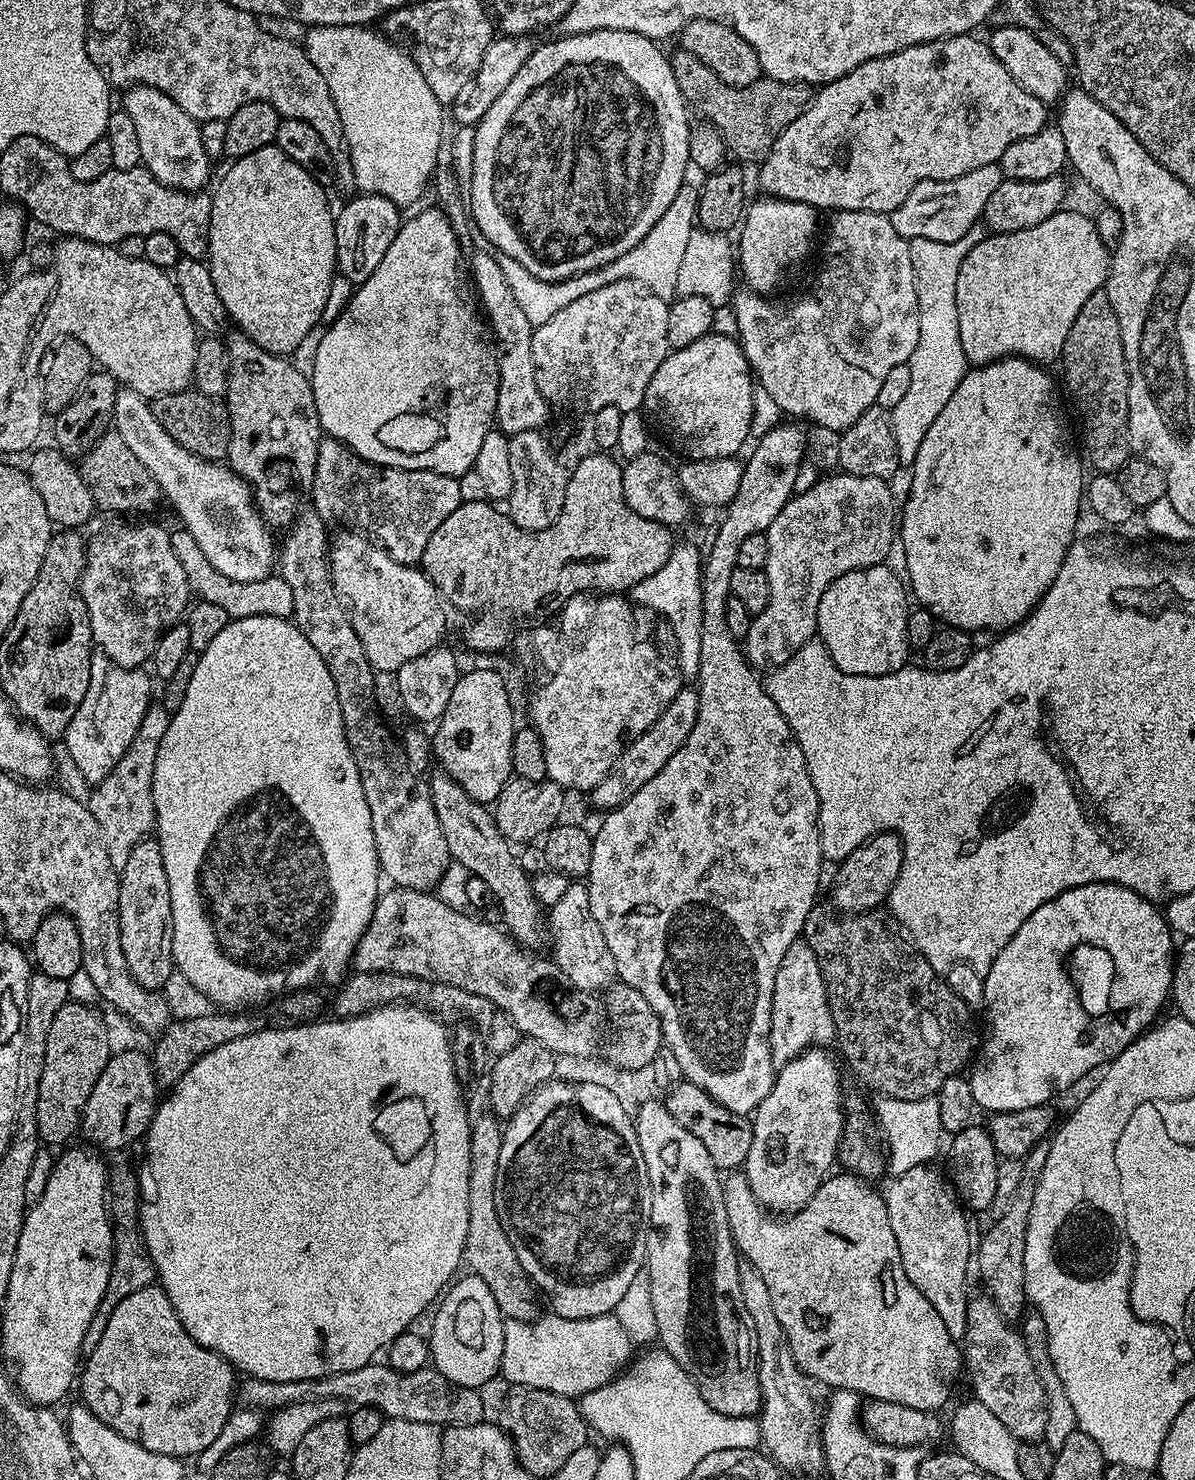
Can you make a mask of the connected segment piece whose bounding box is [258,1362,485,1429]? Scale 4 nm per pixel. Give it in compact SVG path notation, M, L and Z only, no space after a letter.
M373 1362L361 1368L337 1370L333 1376L320 1380L299 1380L298 1382L259 1381L261 1409L279 1410L288 1404L304 1403L307 1400L336 1399L353 1409L375 1408L389 1420L426 1422L437 1426L474 1426L485 1419L484 1400L468 1388L467 1383L453 1385L432 1366L425 1366L414 1373L396 1372L384 1362Z

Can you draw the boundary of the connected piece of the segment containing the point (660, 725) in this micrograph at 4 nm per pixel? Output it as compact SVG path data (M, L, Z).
M684 686L677 697L670 702L667 710L658 718L658 722L654 722L650 730L637 736L631 744L625 747L619 764L592 789L590 799L592 799L593 806L611 810L622 806L635 792L642 790L642 786L646 786L646 782L650 782L650 778L654 778L658 770L662 770L662 766L666 766L666 762L670 762L670 758L674 758L674 754L678 754L678 750L684 747L696 725L699 709L700 697L697 689Z

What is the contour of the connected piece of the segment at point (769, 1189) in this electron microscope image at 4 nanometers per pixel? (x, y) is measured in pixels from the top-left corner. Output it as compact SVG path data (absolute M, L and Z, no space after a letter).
M820 1046L805 1048L794 1056L796 1057L793 1060L779 1065L770 1094L766 1094L766 1098L751 1117L752 1145L748 1158L742 1165L742 1174L748 1180L748 1188L757 1200L797 1200L795 1203L803 1206L833 1171L832 1163L836 1160L836 1154L841 1151L842 1137L846 1132L846 1112L842 1107L842 1089L840 1090L842 1068L837 1057L832 1057L828 1050Z

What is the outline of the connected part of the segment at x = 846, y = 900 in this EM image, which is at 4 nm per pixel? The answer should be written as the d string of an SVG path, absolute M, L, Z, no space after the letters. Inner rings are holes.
M879 832L867 844L839 861L836 881L832 884L832 900L844 914L879 909L888 899L904 865L904 843L895 832Z

